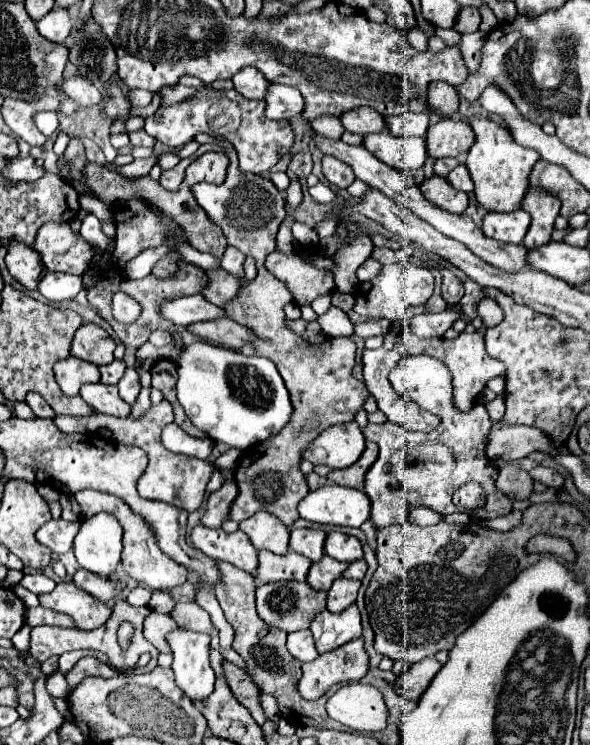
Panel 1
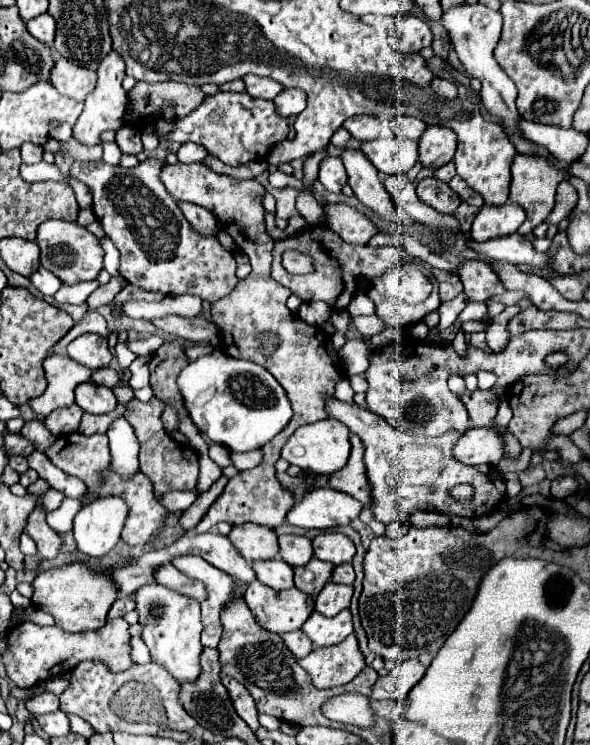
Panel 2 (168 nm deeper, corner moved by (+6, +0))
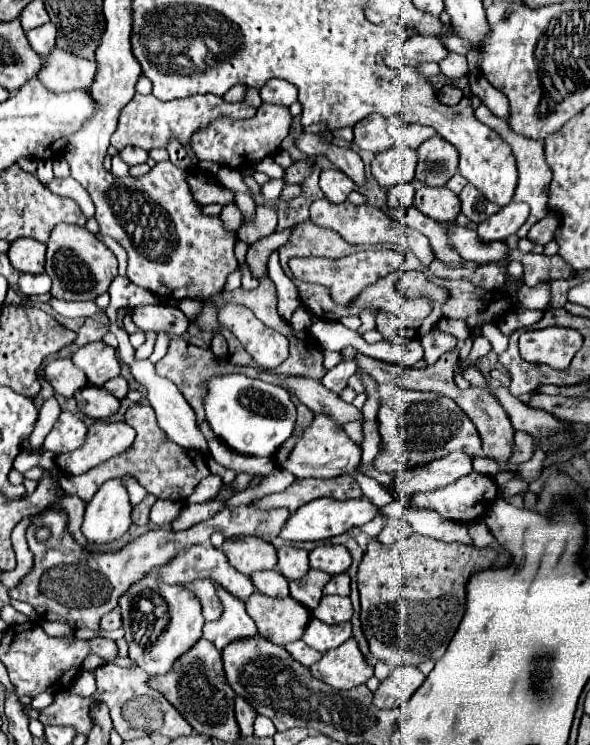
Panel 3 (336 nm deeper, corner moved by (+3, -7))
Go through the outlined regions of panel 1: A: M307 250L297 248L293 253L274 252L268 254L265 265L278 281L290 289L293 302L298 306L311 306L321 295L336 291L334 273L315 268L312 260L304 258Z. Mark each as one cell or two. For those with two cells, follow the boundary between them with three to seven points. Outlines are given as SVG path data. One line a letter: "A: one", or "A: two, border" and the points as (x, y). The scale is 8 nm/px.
A: one

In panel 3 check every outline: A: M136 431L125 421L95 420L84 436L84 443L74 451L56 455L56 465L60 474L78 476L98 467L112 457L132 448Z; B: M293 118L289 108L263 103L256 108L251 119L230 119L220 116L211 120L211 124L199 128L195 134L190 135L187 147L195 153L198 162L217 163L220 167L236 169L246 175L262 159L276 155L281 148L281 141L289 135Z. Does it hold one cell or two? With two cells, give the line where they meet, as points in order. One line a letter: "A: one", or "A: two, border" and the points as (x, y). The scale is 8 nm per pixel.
A: one
B: one

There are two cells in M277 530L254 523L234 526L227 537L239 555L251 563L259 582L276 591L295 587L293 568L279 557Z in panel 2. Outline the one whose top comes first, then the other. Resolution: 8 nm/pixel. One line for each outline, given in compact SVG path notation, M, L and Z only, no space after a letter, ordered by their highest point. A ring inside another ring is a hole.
M254 523L234 526L227 537L247 562L279 557L277 530Z
M280 557L269 560L251 562L255 576L259 582L276 591L295 587L293 568Z

